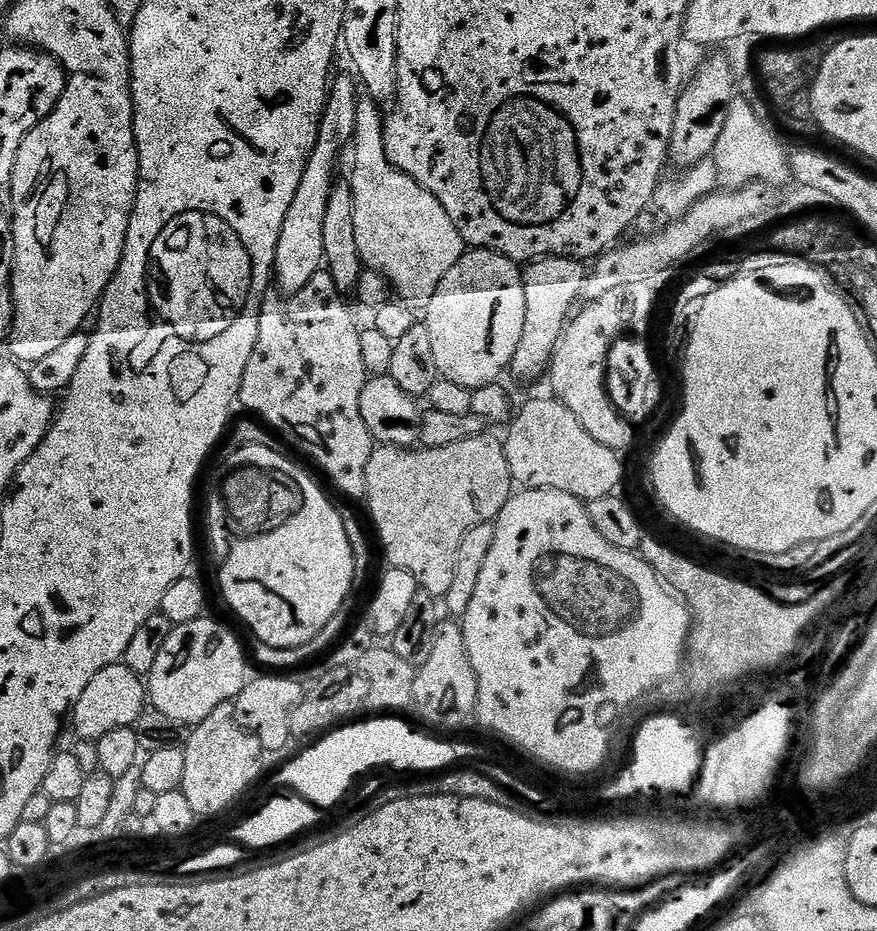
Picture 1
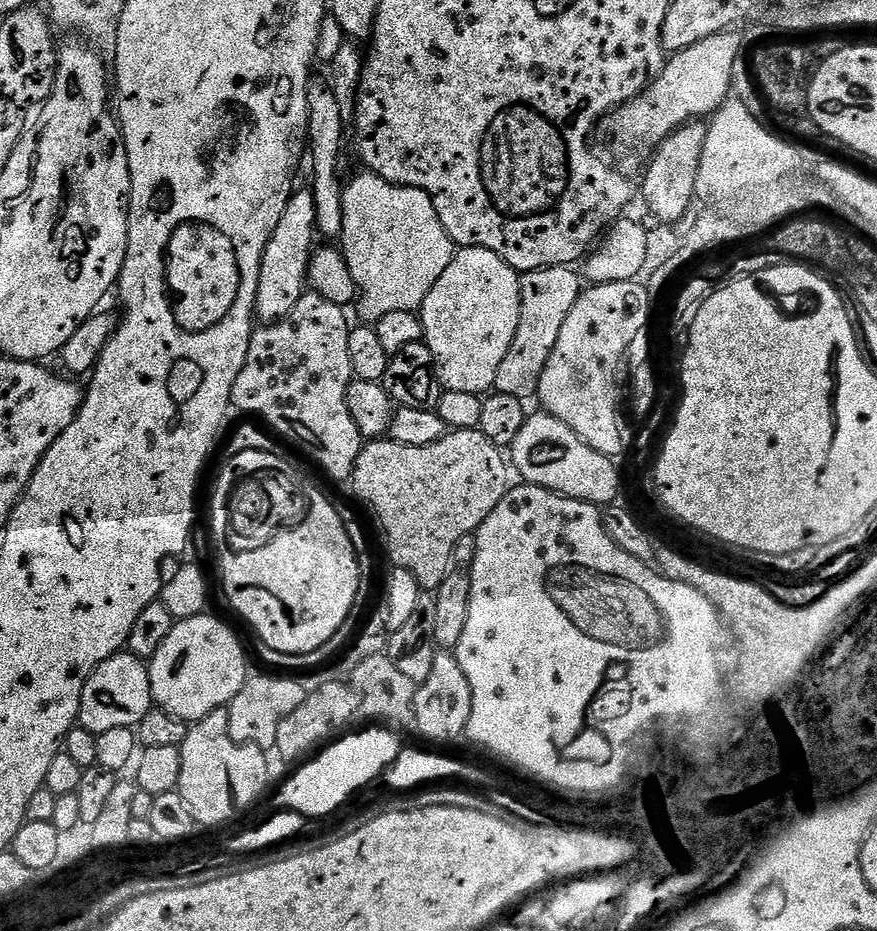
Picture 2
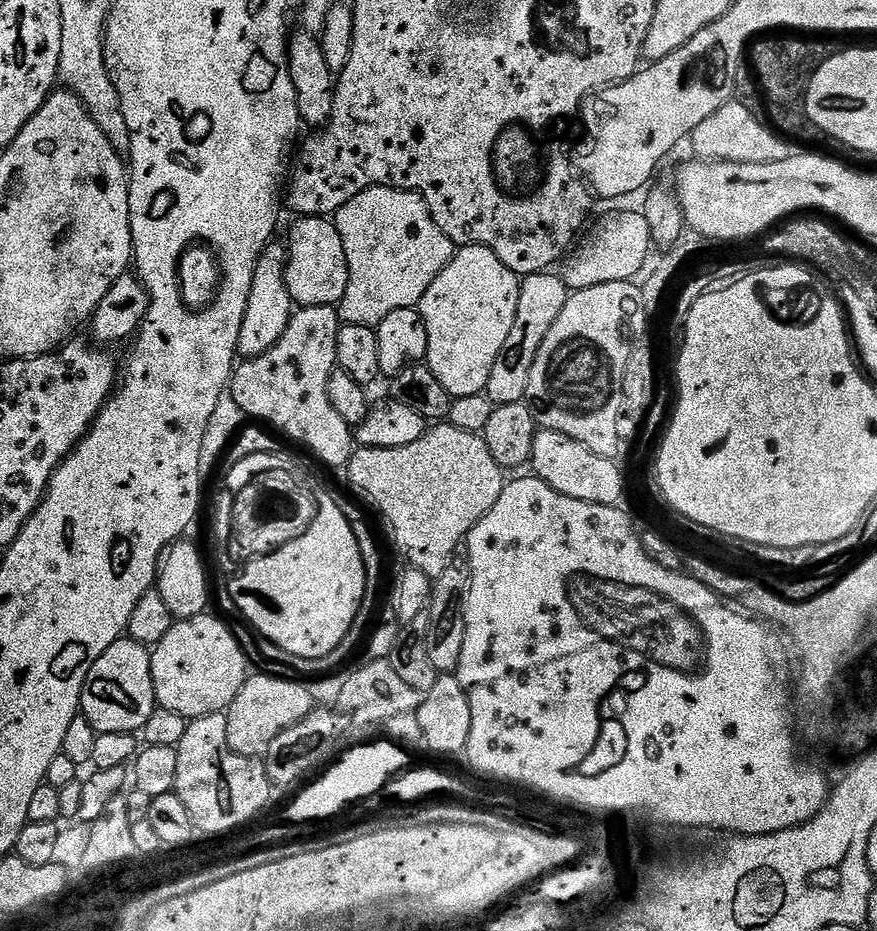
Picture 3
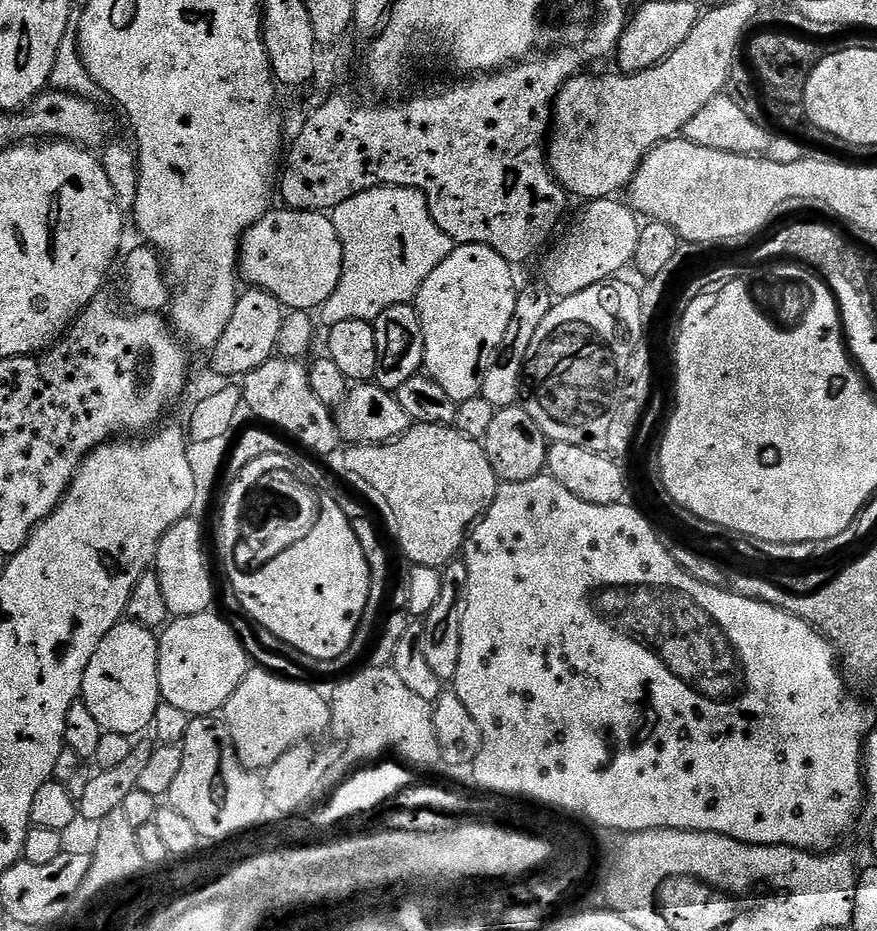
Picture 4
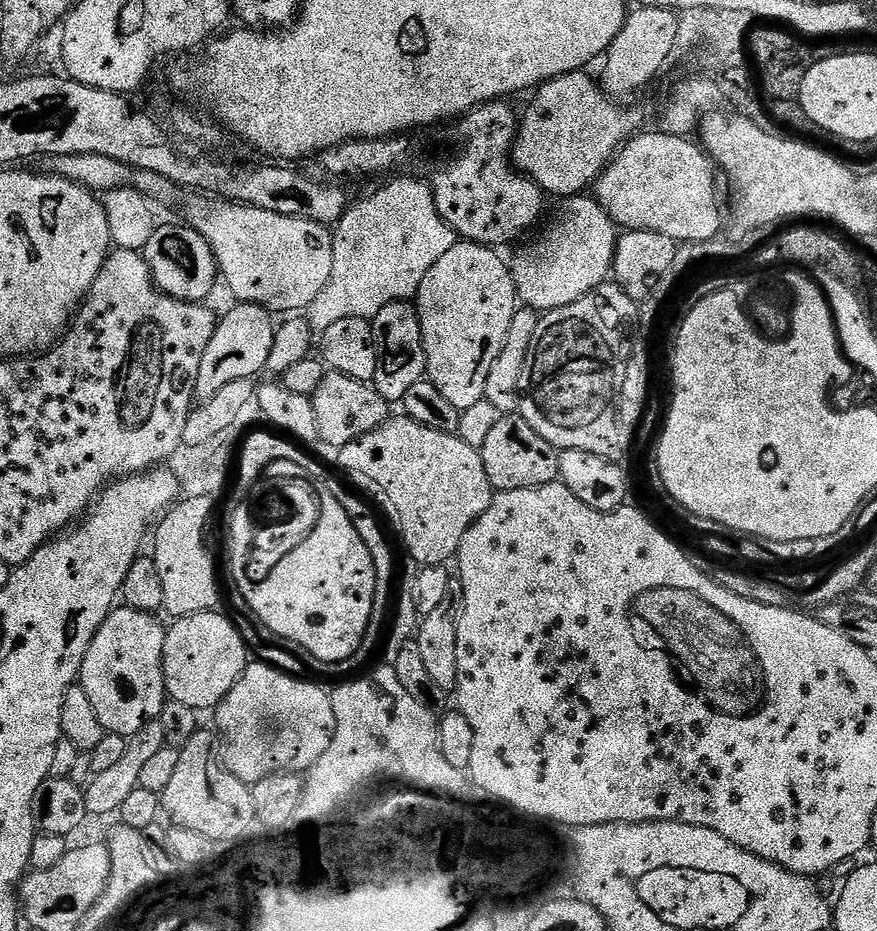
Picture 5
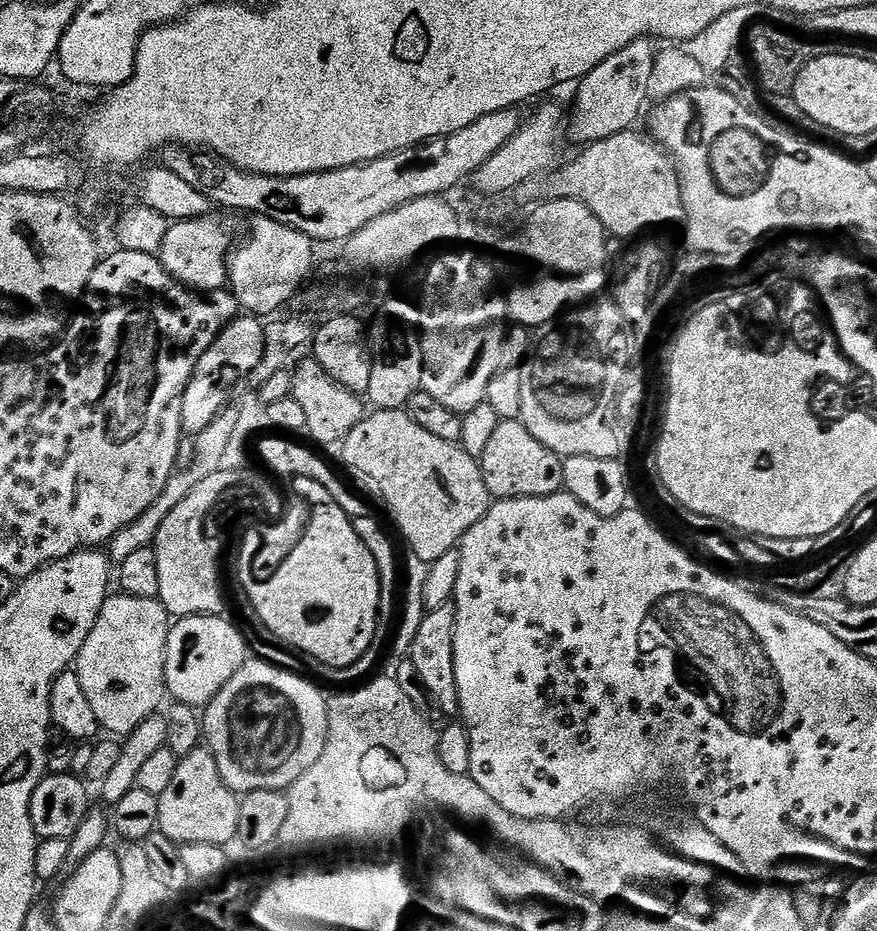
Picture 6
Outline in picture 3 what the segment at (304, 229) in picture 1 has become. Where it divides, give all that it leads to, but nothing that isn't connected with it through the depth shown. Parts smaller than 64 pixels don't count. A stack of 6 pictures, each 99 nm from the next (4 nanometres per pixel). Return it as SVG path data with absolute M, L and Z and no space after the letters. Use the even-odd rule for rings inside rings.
M273 242L265 248L258 258L254 270L254 282L250 286L250 302L246 302L246 318L242 320L239 355L244 358L260 356L270 346L282 338L288 323L292 321L294 303L290 290L284 281L284 266L286 263L285 245Z

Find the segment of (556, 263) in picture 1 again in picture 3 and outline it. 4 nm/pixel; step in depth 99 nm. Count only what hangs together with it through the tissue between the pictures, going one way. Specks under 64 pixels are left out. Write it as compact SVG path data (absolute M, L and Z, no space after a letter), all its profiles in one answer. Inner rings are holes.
M551 271L535 272L532 276L521 279L518 314L514 314L514 326L510 329L510 338L506 338L506 346L502 346L502 354L498 354L494 370L490 370L490 382L486 394L491 398L493 405L518 404L524 400L534 358L542 342L546 342L546 334L553 332L554 322L558 322L558 314L562 314L570 295L568 283L564 281L563 275L552 275Z

